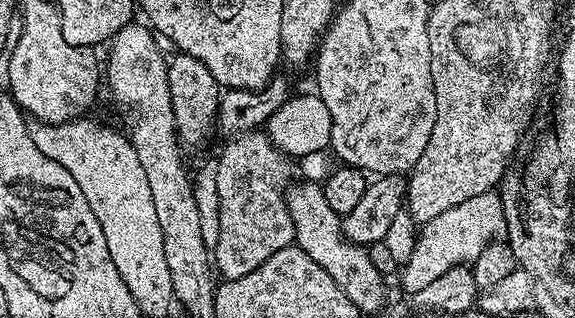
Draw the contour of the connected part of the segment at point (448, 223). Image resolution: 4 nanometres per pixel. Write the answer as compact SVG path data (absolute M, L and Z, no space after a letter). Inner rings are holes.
M496 190L471 197L470 200L439 213L439 217L431 217L431 221L420 224L415 250L411 253L408 264L400 268L402 289L410 293L422 291L427 289L427 285L431 285L431 281L439 281L439 277L443 277L443 273L447 273L452 267L478 259L486 243L494 238L493 231L500 232L504 225L501 196Z

